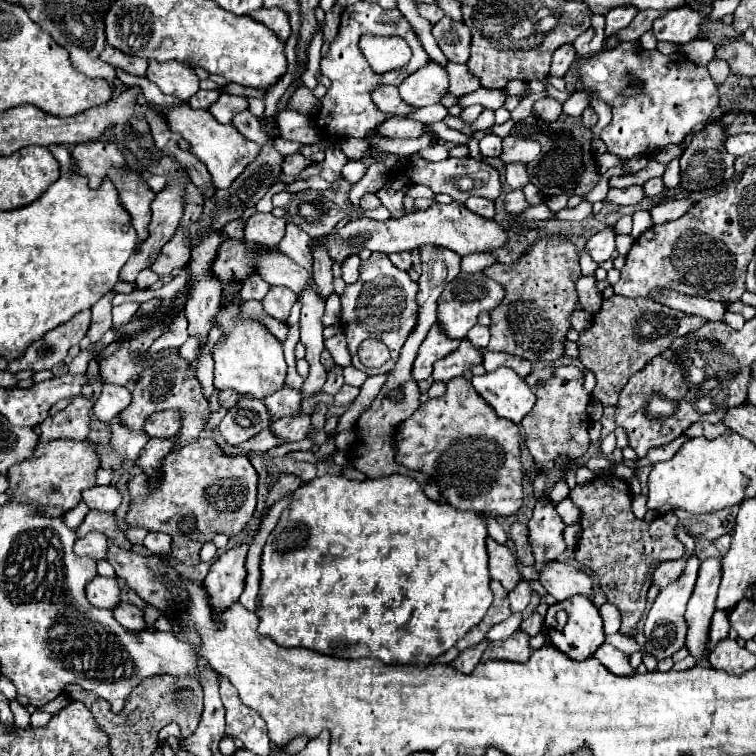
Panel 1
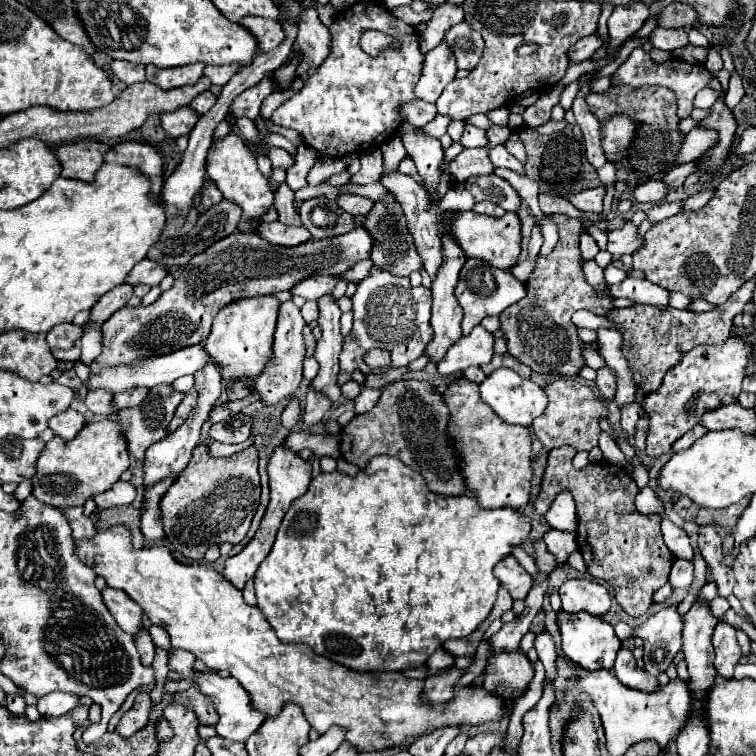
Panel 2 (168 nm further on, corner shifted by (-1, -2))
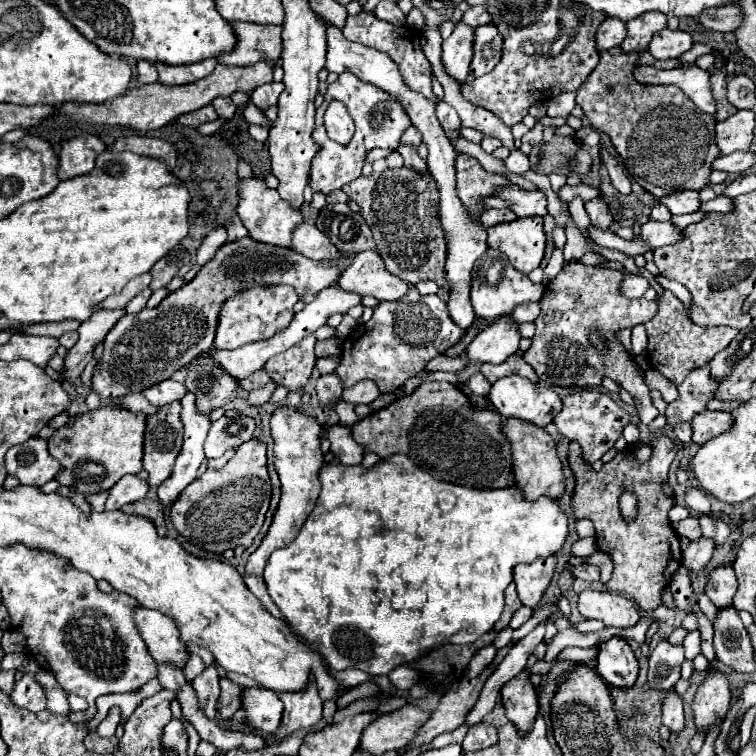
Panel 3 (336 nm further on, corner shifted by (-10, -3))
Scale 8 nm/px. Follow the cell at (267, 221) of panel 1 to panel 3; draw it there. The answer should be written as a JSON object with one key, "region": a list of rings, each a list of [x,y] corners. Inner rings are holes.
{"region":[[[306,222],[300,224],[300,228],[296,228],[296,232],[292,234],[292,244],[296,252],[312,260],[326,262],[326,260],[340,258],[338,248],[314,224],[306,224]]]}

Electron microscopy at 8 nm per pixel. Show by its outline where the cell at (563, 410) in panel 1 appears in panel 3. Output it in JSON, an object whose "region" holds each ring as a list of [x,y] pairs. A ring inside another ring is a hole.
{"region":[[[580,390],[576,394],[566,396],[562,412],[554,418],[558,432],[568,440],[578,442],[582,446],[584,460],[588,460],[590,464],[600,460],[610,448],[614,448],[616,440],[622,436],[622,430],[628,422],[630,422],[628,410],[614,402],[608,394],[600,394],[596,390]]]}

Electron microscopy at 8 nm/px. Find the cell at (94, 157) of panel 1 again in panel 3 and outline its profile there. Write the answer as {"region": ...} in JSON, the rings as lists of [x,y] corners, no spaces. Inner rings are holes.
{"region":[[[78,136],[62,144],[58,154],[58,172],[60,180],[68,180],[74,176],[82,176],[94,168],[96,156],[106,150],[104,142],[96,136]]]}

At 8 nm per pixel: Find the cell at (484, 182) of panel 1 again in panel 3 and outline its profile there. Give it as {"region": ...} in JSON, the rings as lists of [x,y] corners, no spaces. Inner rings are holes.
{"region":[[[518,186],[508,188],[508,192],[500,192],[500,198],[508,202],[510,210],[516,212],[518,218],[528,218],[528,216],[546,216],[548,214],[548,202],[546,196],[538,190],[528,192]]]}

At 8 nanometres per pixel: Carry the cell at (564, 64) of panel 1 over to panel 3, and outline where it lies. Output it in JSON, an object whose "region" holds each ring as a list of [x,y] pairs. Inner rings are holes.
{"region":[[[606,18],[598,32],[596,32],[596,44],[598,44],[598,50],[608,50],[612,46],[620,46],[622,40],[626,38],[626,24],[622,20],[612,20],[612,18]]]}

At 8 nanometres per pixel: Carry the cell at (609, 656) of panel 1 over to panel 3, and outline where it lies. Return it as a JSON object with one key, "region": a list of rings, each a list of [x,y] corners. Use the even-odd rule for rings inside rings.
{"region":[[[668,692],[662,704],[662,722],[674,732],[680,734],[684,730],[684,712],[682,712],[682,698],[676,692]]]}

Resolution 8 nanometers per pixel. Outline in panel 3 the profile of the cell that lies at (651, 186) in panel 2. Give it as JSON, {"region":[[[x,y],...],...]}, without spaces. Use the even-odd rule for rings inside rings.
{"region":[[[684,190],[684,192],[674,192],[672,196],[664,196],[660,198],[660,202],[664,206],[668,206],[668,210],[672,214],[692,214],[700,208],[700,196],[696,190]]]}

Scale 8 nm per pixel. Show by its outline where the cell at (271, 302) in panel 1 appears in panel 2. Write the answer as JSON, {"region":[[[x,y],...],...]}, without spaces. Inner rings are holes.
{"region":[[[285,301],[279,307],[279,317],[277,317],[277,329],[275,329],[275,343],[273,343],[273,351],[275,351],[275,359],[267,365],[267,371],[263,371],[263,375],[259,379],[255,379],[255,393],[261,397],[263,405],[277,405],[285,399],[291,397],[291,393],[297,391],[299,383],[301,383],[301,369],[303,369],[303,353],[305,353],[305,345],[303,345],[303,337],[301,337],[301,329],[305,327],[305,321],[299,313],[299,307],[295,307],[293,301]]]}

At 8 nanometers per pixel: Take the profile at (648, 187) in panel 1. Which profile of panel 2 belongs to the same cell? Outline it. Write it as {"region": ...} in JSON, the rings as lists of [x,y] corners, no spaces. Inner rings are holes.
{"region":[[[695,163],[677,165],[677,167],[669,169],[669,171],[663,175],[663,179],[661,179],[661,181],[663,181],[669,189],[677,189],[677,187],[681,187],[681,185],[683,185],[685,177],[687,177],[689,173],[693,173],[693,171],[697,171],[697,169],[695,169]]]}

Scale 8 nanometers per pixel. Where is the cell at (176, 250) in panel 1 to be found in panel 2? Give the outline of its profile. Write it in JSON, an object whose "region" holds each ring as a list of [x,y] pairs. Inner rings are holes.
{"region":[[[143,259],[141,263],[137,263],[133,269],[131,269],[131,275],[127,275],[127,283],[131,285],[139,285],[139,283],[145,283],[145,285],[159,285],[165,277],[169,275],[169,269],[161,263],[161,261],[153,261],[153,259]]]}

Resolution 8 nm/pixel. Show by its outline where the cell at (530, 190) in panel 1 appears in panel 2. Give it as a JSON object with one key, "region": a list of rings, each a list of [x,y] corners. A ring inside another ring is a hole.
{"region":[[[495,145],[489,149],[489,159],[495,167],[507,167],[507,169],[513,169],[515,173],[519,175],[525,175],[525,169],[523,169],[523,163],[519,163],[503,145]]]}

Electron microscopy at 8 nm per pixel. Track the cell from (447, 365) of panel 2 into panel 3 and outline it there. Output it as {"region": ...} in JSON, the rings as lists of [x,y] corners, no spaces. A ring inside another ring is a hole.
{"region":[[[506,314],[498,322],[484,328],[474,338],[474,342],[466,350],[466,356],[468,356],[468,360],[502,364],[508,356],[518,352],[520,340],[522,340],[522,336],[520,336],[518,324]]]}

